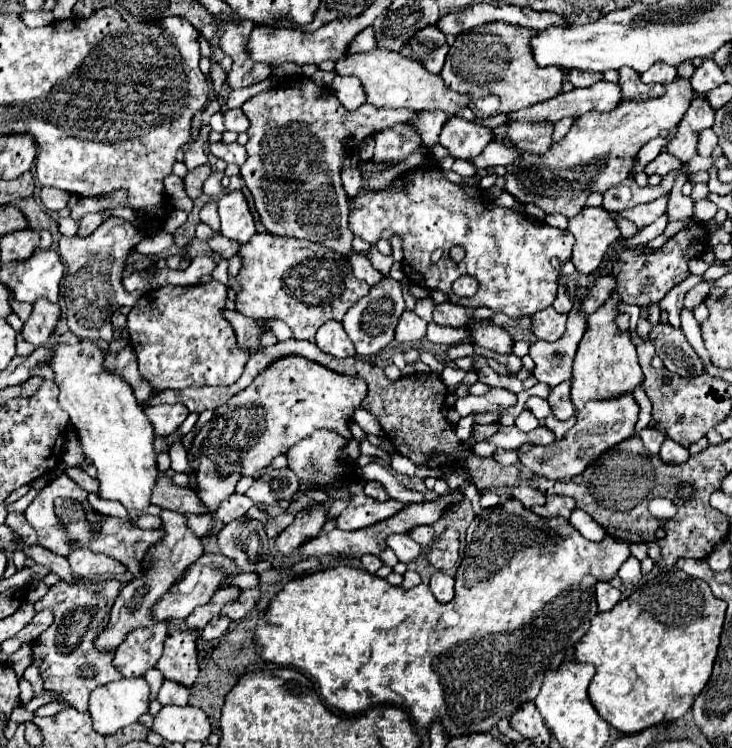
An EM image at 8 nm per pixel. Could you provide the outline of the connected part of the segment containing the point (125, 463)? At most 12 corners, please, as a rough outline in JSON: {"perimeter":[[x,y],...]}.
{"perimeter":[[66,332],[50,368],[100,498],[144,514],[154,428],[108,350]]}

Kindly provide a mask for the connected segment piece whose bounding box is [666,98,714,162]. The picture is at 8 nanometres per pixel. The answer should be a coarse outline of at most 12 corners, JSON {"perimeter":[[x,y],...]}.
{"perimeter":[[694,98],[666,146],[682,162],[696,156],[698,134],[714,124],[706,98]]}

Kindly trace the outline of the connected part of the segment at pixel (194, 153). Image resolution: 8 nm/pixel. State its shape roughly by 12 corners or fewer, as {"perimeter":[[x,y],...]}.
{"perimeter":[[203,125],[199,139],[184,154],[188,171],[208,162],[205,148],[212,131]]}

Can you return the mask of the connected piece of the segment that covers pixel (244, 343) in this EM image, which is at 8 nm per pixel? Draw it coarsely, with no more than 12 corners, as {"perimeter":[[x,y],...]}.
{"perimeter":[[224,310],[238,344],[250,352],[258,350],[258,336],[266,328],[236,310]]}

